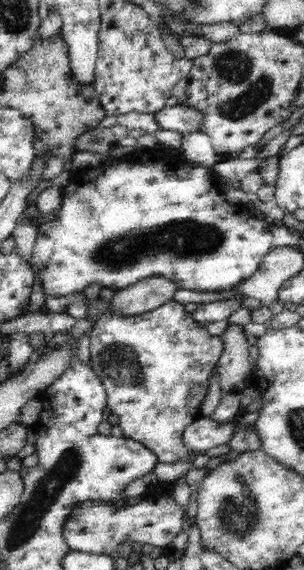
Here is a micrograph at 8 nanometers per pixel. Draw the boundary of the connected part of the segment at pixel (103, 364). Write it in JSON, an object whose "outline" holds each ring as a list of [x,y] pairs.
{"outline":[[[101,297],[83,299],[88,304],[87,318],[91,318],[94,325],[90,333],[90,363],[94,367],[94,373],[106,387],[107,406],[112,413],[118,414],[118,425],[124,436],[142,443],[154,452],[158,462],[170,464],[182,460],[189,453],[182,439],[183,432],[200,416],[200,406],[208,392],[211,374],[216,371],[220,355],[223,354],[222,338],[212,338],[206,332],[206,326],[194,322],[192,314],[174,299],[151,311],[129,317],[112,313],[110,300],[103,300]]]}

